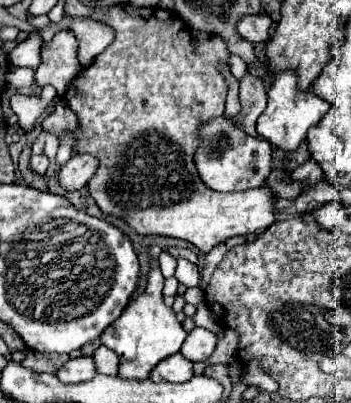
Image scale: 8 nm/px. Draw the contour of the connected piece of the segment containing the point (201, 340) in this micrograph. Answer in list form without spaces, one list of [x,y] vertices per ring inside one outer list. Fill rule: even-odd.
[[[193,328],[187,338],[185,344],[181,346],[181,354],[191,360],[191,362],[203,362],[207,360],[217,344],[217,336],[205,328]]]

